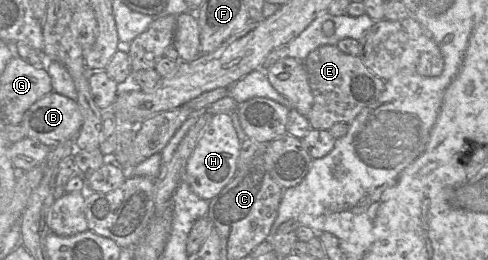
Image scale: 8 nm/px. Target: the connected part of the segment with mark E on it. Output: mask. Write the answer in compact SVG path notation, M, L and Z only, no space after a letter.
M337 45L318 47L304 63L313 94L313 105L307 117L313 129L329 130L336 123L351 123L385 90L386 82L372 73L361 57L345 54Z

